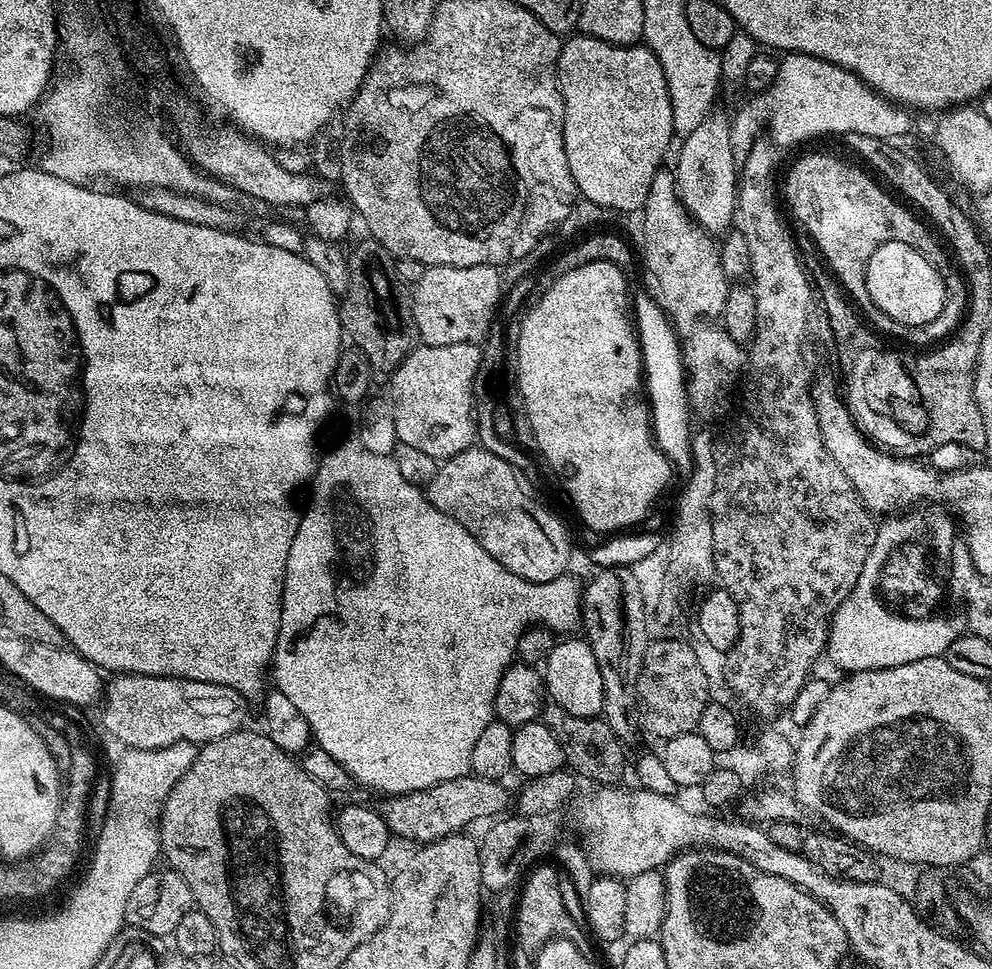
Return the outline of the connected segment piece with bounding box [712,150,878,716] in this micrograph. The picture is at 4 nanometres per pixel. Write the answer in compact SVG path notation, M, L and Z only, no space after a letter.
M762 150L756 158L756 164L742 164L738 174L738 191L736 194L736 215L734 217L735 231L740 232L746 238L746 250L750 254L750 287L756 299L756 333L750 341L750 347L746 352L746 371L742 376L742 386L739 389L740 405L733 407L730 412L732 421L724 428L720 437L712 440L714 450L714 462L716 463L716 481L714 482L714 494L712 495L712 525L714 526L714 550L712 551L712 566L714 576L719 587L725 588L738 602L738 622L740 633L738 642L726 653L728 660L728 684L736 691L736 696L748 708L753 708L760 716L776 716L792 707L794 698L798 698L798 690L813 675L812 667L816 664L819 656L825 655L828 646L828 625L833 619L838 606L844 604L844 600L854 590L858 578L864 569L864 563L872 545L878 540L878 524L874 521L873 513L868 511L860 500L860 495L850 486L846 474L838 470L838 462L826 448L826 442L822 442L822 430L818 430L818 414L814 414L814 402L812 390L814 387L814 371L808 361L808 331L812 328L812 300L814 304L814 284L808 281L804 268L800 265L800 256L796 253L796 244L788 233L785 217L780 217L776 209L776 192L778 196L778 180L772 177L772 171L778 166L778 156L766 156L766 150Z

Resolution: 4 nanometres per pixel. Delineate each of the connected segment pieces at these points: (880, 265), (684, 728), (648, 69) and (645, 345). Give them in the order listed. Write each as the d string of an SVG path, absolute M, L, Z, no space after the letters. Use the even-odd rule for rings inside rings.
M893 240L882 242L882 246L878 246L874 254L870 254L866 262L866 290L870 290L870 298L874 306L882 310L882 314L888 314L890 318L894 318L894 322L902 322L912 330L923 329L925 324L937 323L942 317L942 306L950 296L949 289L944 287L944 279L934 266L930 266L930 262L926 262L921 252L914 250L914 246L906 246L906 242Z
M656 640L648 645L640 677L636 679L638 720L648 732L660 736L661 741L678 734L699 729L702 710L710 702L708 676L700 665L700 656L684 640Z
M583 34L568 39L563 41L556 63L556 79L564 99L566 166L570 166L576 192L585 200L608 207L613 214L639 213L646 202L646 194L650 194L650 182L654 182L654 174L661 171L663 164L660 163L672 140L674 144L666 74L662 74L662 66L652 49L643 43L611 44Z
M644 291L633 295L632 314L637 339L640 341L642 372L649 399L653 436L673 467L687 469L692 461L692 434L690 434L692 411L680 338L677 338L675 327L654 302L651 293Z

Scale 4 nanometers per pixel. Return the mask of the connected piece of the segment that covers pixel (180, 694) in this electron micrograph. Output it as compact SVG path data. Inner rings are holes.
M116 674L107 681L102 696L104 704L104 728L116 740L124 743L125 749L158 750L162 746L174 746L174 742L194 742L203 746L209 740L217 740L237 731L244 720L245 697L239 696L226 686L210 682L194 682L169 676L143 676L142 674Z

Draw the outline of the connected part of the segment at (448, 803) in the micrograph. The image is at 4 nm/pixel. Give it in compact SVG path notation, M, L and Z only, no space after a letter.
M469 774L453 780L443 780L426 790L381 799L378 810L388 823L388 829L391 830L393 837L409 836L414 842L413 845L423 846L447 836L463 833L467 829L464 828L467 824L472 824L483 816L496 818L507 813L514 796L513 793L508 793L506 785L507 783L499 780L487 780Z

